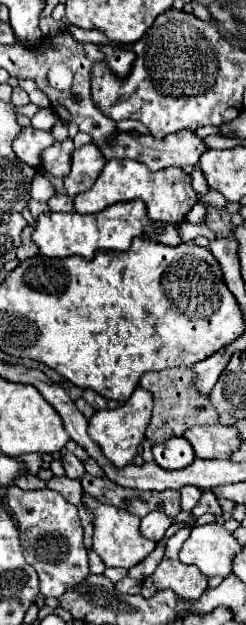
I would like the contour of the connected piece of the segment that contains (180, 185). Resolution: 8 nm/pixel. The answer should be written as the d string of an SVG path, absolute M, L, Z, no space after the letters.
M112 159L106 161L104 171L96 179L96 185L78 197L74 197L74 209L78 213L98 213L114 203L142 199L148 209L148 217L154 221L168 221L168 223L182 223L184 215L196 203L196 193L192 189L192 177L184 173L180 167L168 167L160 171L150 171L146 165L134 159Z

